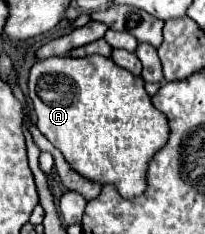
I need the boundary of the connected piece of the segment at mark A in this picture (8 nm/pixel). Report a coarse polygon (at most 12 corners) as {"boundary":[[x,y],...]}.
{"boundary":[[104,55],[32,65],[38,129],[76,173],[146,191],[170,125]]}

